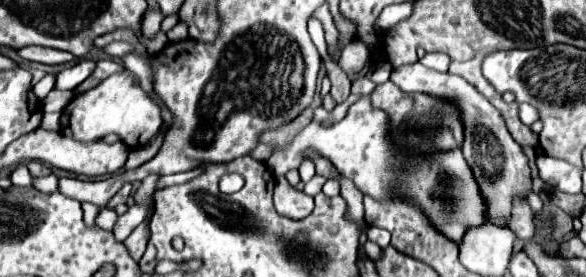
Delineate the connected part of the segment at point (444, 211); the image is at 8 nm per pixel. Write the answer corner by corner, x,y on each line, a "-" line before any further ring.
359,98
353,102
343,120
329,128
321,128
319,124
311,122
305,126
289,144
277,150
269,160
269,170
275,176
283,176
287,170
299,166
303,156
299,150
315,146
325,158
329,158
335,168
351,178
363,194
369,194
377,200
387,200
387,196
403,194
409,202
415,202
419,208
425,210
431,224
441,228
445,236
451,240
461,240
467,226
477,226
487,222
485,220
485,200
477,192
477,182
465,164
461,150
443,152
431,158
411,158
403,160
399,150
389,140
389,126
385,120
385,112
379,112
369,104
369,98

